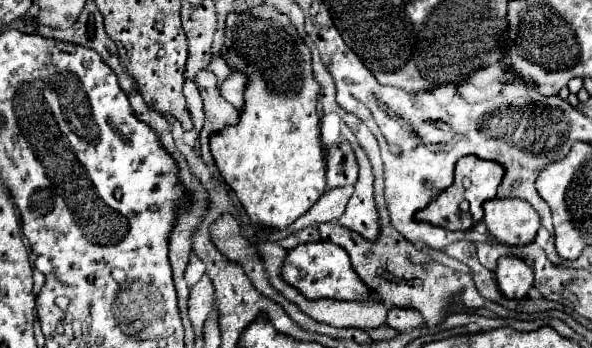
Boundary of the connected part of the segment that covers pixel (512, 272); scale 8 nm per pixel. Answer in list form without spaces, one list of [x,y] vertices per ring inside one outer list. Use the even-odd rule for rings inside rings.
[[[503,256],[499,258],[495,280],[507,298],[525,298],[527,290],[533,286],[533,270],[521,258]]]

